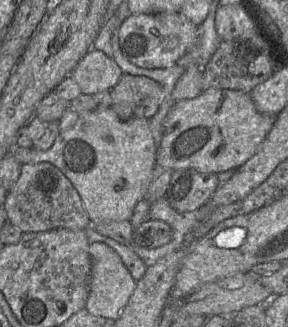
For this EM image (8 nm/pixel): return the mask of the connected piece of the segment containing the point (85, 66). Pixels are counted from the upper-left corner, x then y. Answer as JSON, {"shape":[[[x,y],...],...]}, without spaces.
{"shape":[[[93,48],[80,60],[71,74],[82,94],[111,91],[122,75],[123,71],[113,58]]]}

